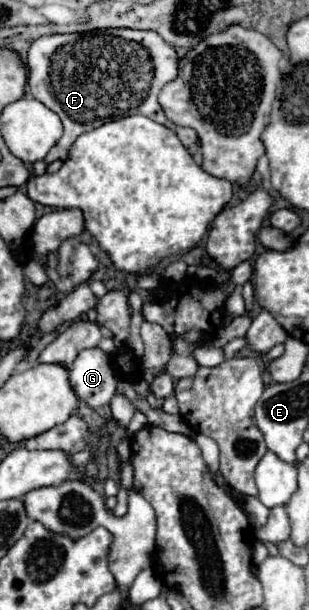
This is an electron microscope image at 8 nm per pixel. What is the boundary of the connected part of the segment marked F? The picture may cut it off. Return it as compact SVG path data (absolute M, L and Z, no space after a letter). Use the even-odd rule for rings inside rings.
M103 29L103 31L91 31L91 33L71 33L71 35L45 35L33 41L29 55L27 55L27 69L29 69L29 91L31 95L41 101L45 107L49 107L53 113L59 115L63 123L63 137L53 145L53 149L47 153L45 162L48 164L69 157L69 147L73 141L95 127L101 127L107 121L117 121L129 115L145 115L177 133L181 143L185 147L191 147L197 143L197 133L189 127L177 127L173 125L165 115L163 109L157 103L157 95L163 89L165 83L173 81L177 77L177 53L171 45L167 45L157 33L153 31L135 31L135 29Z

